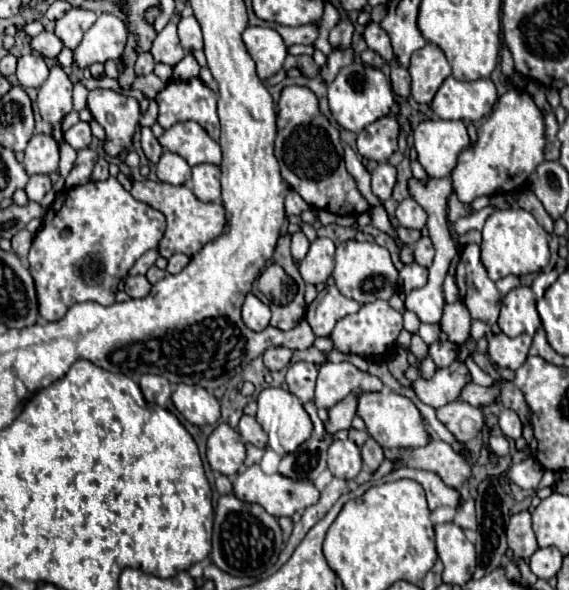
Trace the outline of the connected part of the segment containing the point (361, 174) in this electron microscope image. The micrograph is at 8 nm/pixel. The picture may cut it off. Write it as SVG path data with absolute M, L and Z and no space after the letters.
M344 146L344 162L346 162L346 170L356 178L358 190L362 192L362 196L364 196L372 206L380 204L380 200L378 200L378 198L372 194L372 190L370 190L370 182L368 182L370 172L364 168L364 164L360 162L360 158L356 156L356 152L354 152L350 146Z

